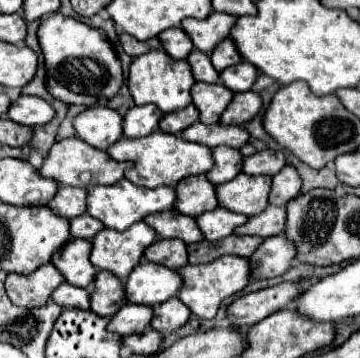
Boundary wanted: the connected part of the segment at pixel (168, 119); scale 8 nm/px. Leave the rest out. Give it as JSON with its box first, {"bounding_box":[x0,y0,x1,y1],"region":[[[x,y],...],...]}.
{"bounding_box":[160,105,200,135],"region":[[[188,105],[186,109],[180,109],[180,111],[174,111],[174,113],[168,113],[162,117],[160,121],[160,129],[164,133],[172,133],[172,135],[180,135],[186,127],[190,127],[192,123],[196,123],[200,119],[200,113],[194,105]]]}

